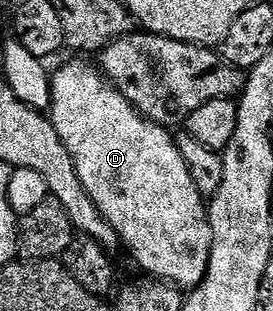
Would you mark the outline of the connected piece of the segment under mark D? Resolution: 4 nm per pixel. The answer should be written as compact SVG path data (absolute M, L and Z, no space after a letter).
M85 59L73 60L77 61L67 62L58 73L54 72L52 74L51 99L53 101L50 103L47 113L52 120L55 131L59 131L59 139L63 139L63 147L67 147L67 151L71 155L73 166L79 175L79 183L83 183L87 195L91 195L91 203L95 203L95 207L99 207L99 211L107 219L107 223L111 223L111 227L117 233L118 242L122 246L126 245L129 248L130 255L137 260L138 267L145 272L142 274L148 275L153 279L160 279L185 291L196 289L200 285L201 280L204 279L205 272L209 266L209 256L213 246L213 232L209 222L206 198L202 197L200 191L197 190L193 182L193 176L187 171L187 163L183 163L183 155L179 155L174 134L166 126L157 125L154 121L149 121L146 117L143 117L140 111L115 86L109 84L96 64L88 65L85 62L88 60Z

